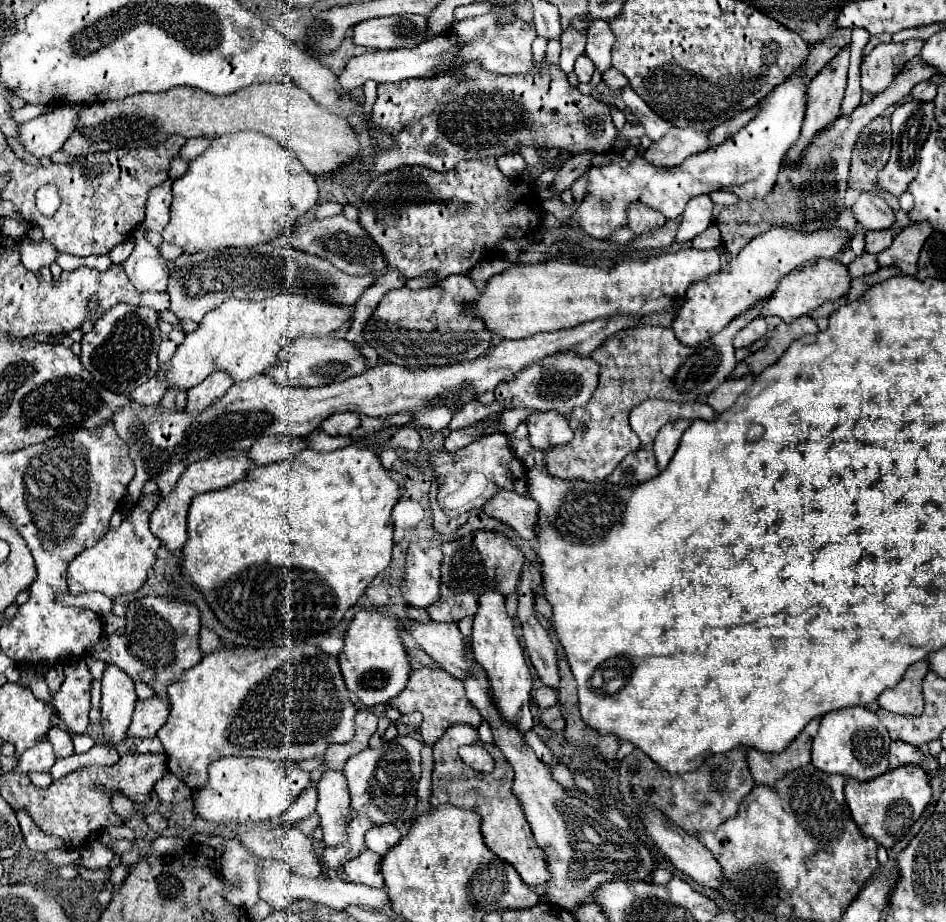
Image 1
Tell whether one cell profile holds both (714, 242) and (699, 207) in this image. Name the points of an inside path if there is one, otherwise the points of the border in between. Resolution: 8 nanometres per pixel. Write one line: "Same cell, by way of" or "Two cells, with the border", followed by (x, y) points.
Two cells, with the border (692, 241), (715, 221)

